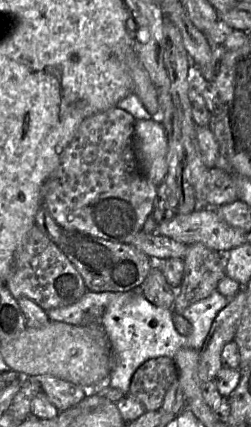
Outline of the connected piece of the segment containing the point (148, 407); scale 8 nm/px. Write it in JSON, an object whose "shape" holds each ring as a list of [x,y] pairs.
{"shape":[[[152,358],[134,372],[127,395],[140,402],[145,411],[157,411],[161,408],[168,389],[177,379],[178,370],[173,358]]]}

